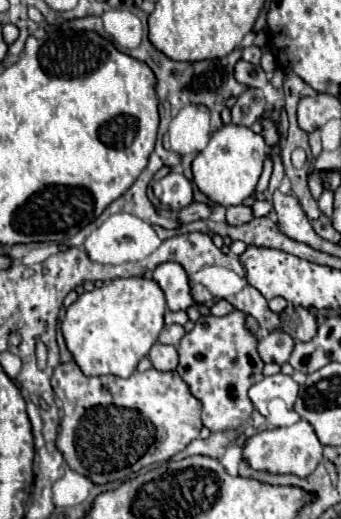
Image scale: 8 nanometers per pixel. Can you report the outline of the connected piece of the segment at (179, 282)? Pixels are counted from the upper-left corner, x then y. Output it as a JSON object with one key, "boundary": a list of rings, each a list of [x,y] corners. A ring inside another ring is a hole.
{"boundary":[[[164,262],[154,268],[152,278],[158,282],[162,288],[168,308],[170,310],[186,310],[188,306],[197,307],[202,316],[210,315],[210,309],[205,305],[197,306],[192,302],[190,296],[190,284],[188,284],[188,274],[184,268],[176,262]]]}

